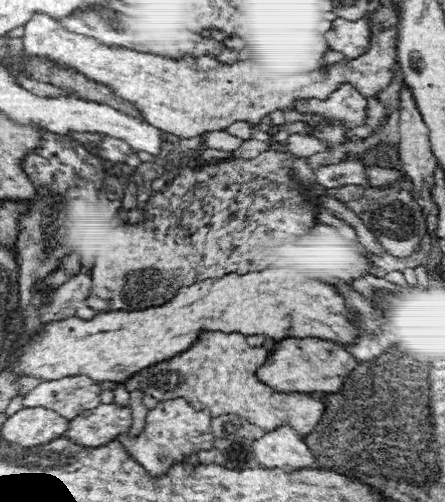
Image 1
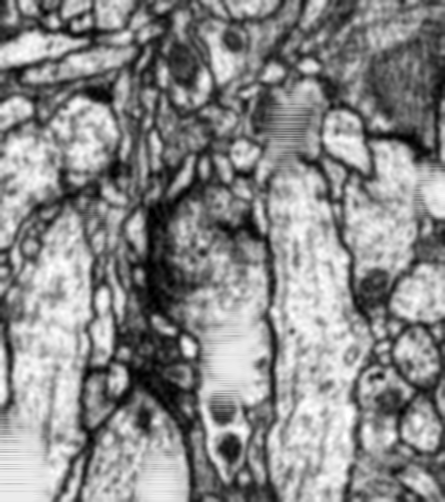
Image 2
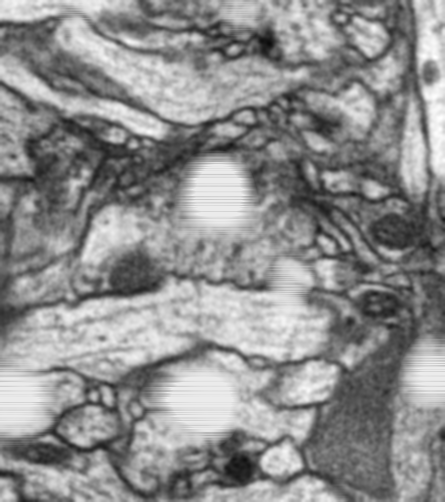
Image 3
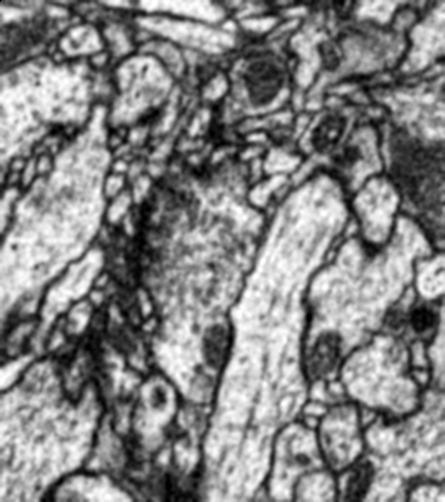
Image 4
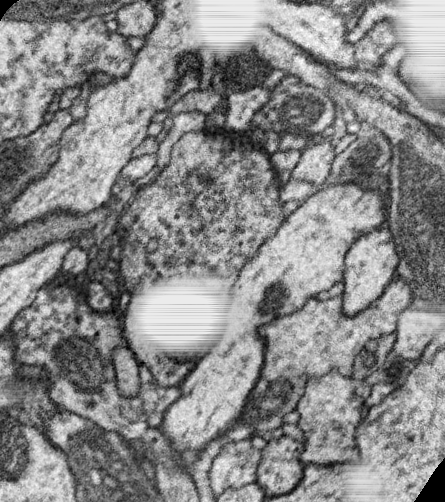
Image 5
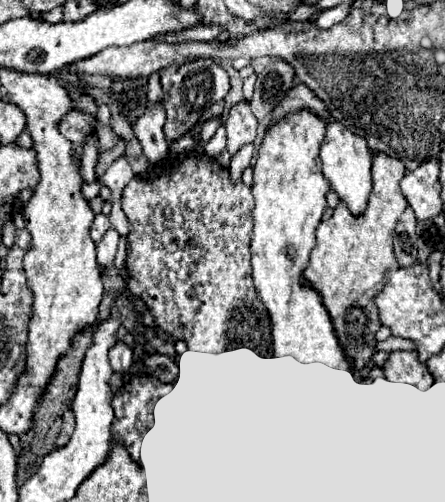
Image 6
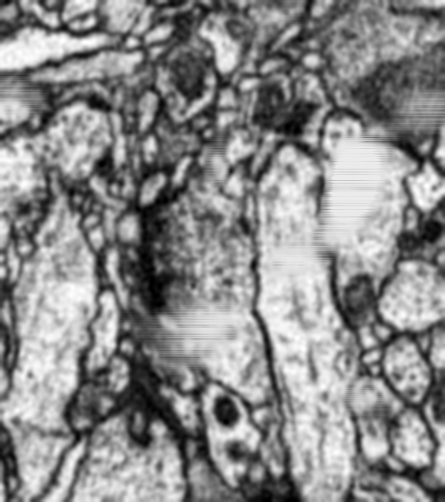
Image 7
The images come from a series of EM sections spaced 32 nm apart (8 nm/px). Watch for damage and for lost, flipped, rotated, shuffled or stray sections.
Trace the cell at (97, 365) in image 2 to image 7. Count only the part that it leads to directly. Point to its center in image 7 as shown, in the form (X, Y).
(107, 331)

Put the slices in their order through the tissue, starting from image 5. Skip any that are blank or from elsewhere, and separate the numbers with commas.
5, 6, 1, 3, 4, 7, 2

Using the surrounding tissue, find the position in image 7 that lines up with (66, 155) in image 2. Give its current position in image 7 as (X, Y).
(57, 158)

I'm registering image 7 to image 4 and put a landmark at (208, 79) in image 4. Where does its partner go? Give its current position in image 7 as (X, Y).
(138, 100)

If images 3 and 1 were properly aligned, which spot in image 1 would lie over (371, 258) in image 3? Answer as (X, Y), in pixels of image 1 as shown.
(376, 250)

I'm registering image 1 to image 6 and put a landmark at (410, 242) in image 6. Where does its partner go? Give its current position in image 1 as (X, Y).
(232, 431)

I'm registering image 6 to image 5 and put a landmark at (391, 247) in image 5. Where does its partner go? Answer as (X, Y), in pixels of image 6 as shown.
(351, 137)

